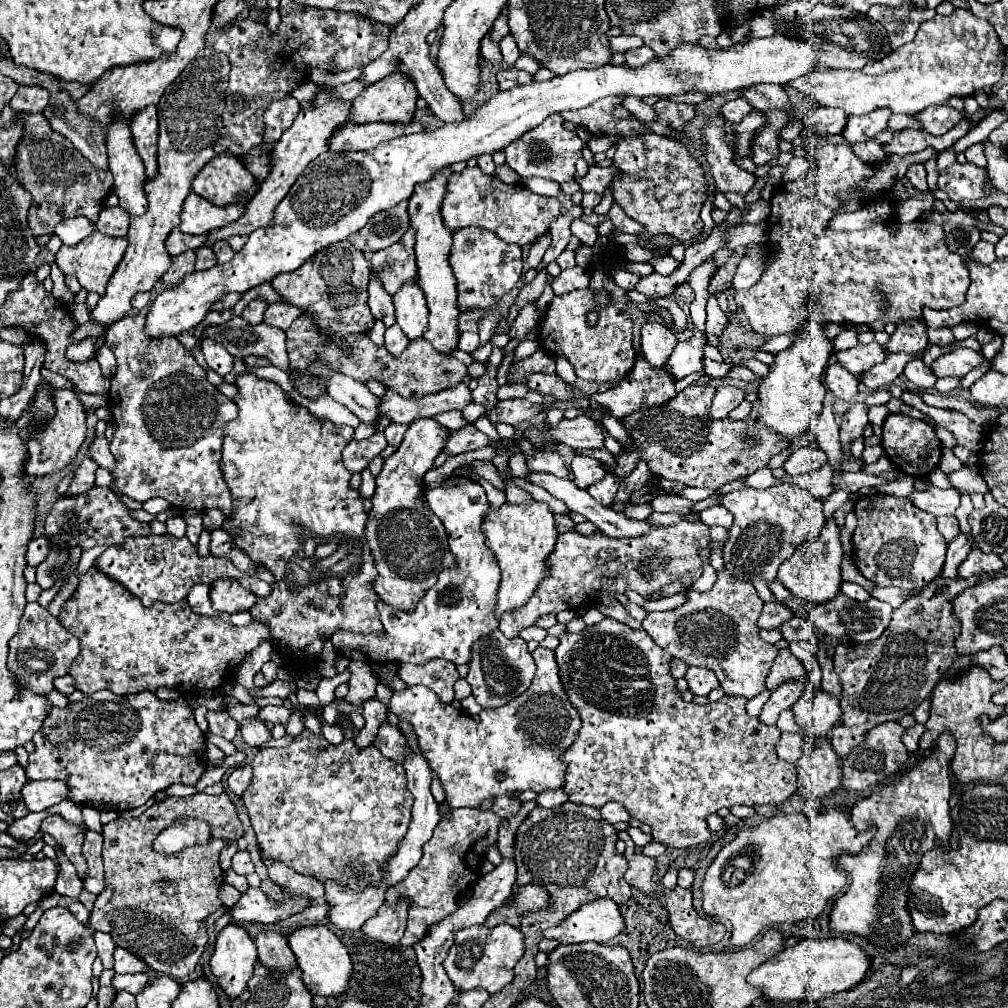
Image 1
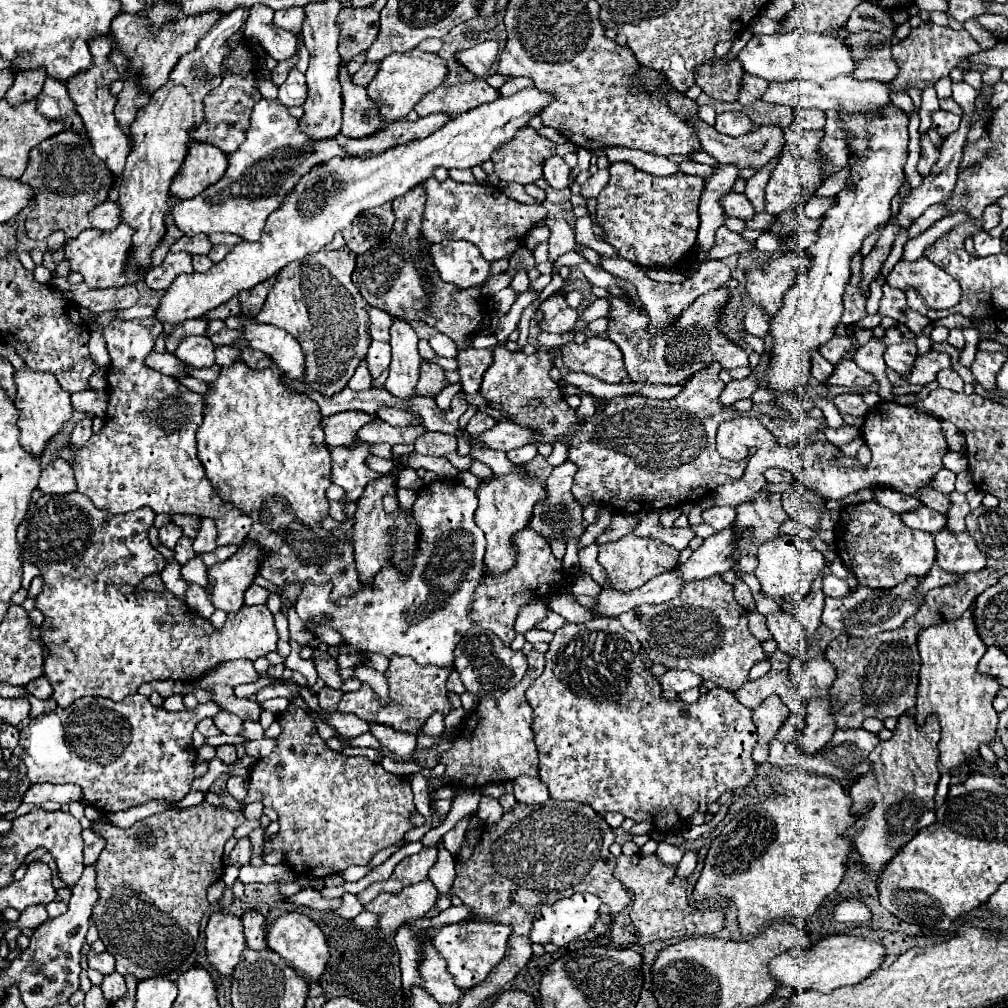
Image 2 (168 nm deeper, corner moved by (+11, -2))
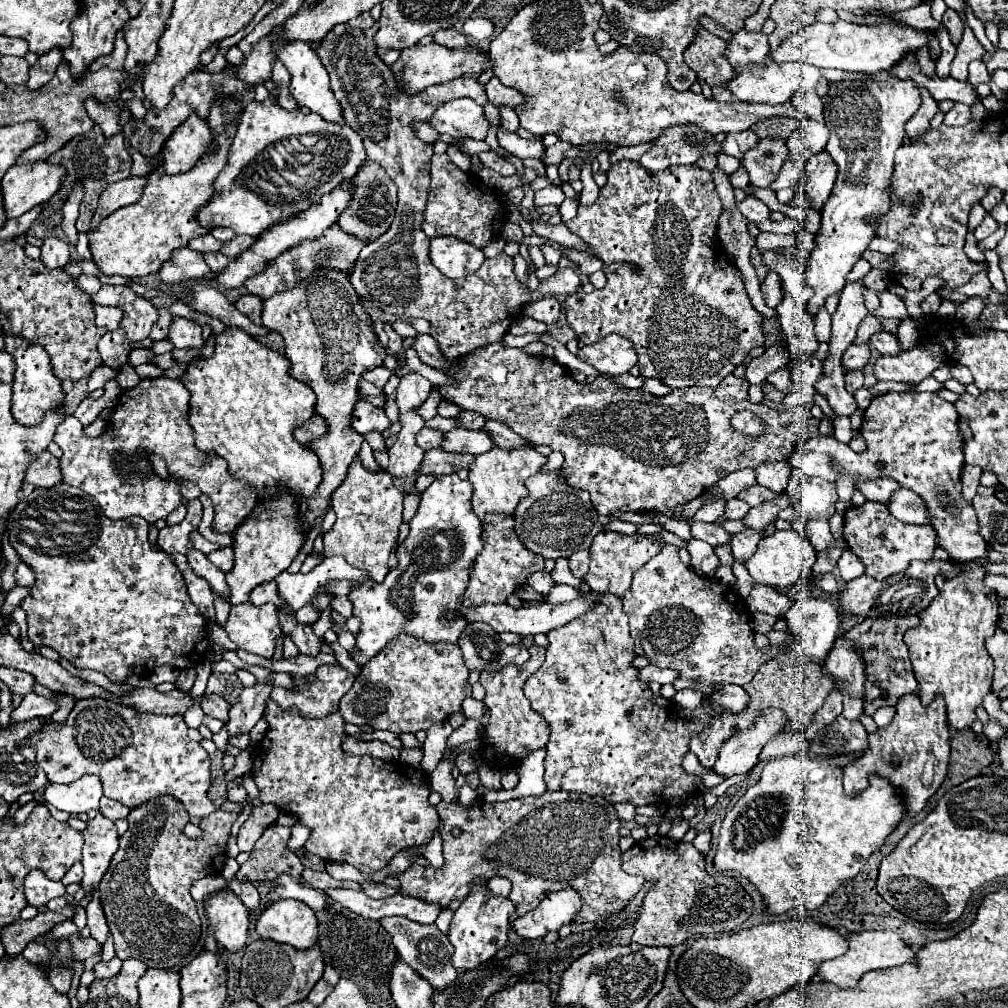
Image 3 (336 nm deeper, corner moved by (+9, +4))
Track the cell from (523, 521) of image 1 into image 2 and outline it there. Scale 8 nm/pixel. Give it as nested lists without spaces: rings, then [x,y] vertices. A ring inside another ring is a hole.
[[[526,472],[498,476],[496,480],[484,482],[482,488],[476,490],[478,508],[476,508],[476,524],[486,534],[486,574],[488,576],[502,576],[516,564],[518,548],[514,544],[514,536],[528,528],[532,520],[532,510],[546,498],[546,488]]]

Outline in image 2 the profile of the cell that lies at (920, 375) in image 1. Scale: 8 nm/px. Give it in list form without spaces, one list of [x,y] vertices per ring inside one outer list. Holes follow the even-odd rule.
[[[902,342],[902,344],[894,344],[886,348],[884,354],[884,362],[888,368],[892,368],[896,374],[906,376],[912,370],[912,364],[916,360],[918,352],[916,352],[916,342]]]

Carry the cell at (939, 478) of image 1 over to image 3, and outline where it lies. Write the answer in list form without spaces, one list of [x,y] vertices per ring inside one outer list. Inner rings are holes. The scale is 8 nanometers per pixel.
[[[964,466],[964,472],[962,472],[962,492],[964,492],[964,498],[966,500],[972,500],[974,494],[976,494],[976,488],[980,486],[980,476],[982,476],[982,470],[978,466]]]

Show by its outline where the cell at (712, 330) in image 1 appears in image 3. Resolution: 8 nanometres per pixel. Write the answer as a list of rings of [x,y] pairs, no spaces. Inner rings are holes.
[[[502,344],[476,348],[460,364],[452,362],[452,368],[444,372],[454,380],[454,384],[438,386],[442,400],[484,418],[504,422],[534,446],[544,444],[562,452],[564,464],[558,474],[570,486],[588,490],[596,512],[602,516],[612,516],[614,512],[652,510],[672,516],[678,506],[688,504],[730,472],[756,468],[768,460],[786,460],[790,452],[794,452],[794,448],[808,436],[806,424],[796,418],[796,414],[778,412],[766,404],[750,404],[746,392],[748,382],[732,374],[718,388],[680,388],[666,396],[654,396],[644,390],[610,384],[610,378],[606,376],[598,376],[594,384],[576,382],[574,376],[566,374],[564,366],[560,366],[554,358],[530,356],[520,348]],[[740,410],[758,414],[758,418],[766,424],[758,440],[744,436],[730,426],[730,418]]]

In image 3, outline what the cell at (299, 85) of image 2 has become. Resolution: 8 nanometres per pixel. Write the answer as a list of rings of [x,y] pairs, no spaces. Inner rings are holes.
[[[292,42],[290,46],[282,46],[282,50],[278,52],[278,58],[280,62],[288,68],[288,72],[292,74],[292,80],[290,80],[290,90],[292,90],[292,96],[296,98],[296,102],[300,106],[306,106],[310,108],[314,114],[322,116],[324,120],[328,122],[334,122],[334,124],[344,124],[344,116],[342,116],[342,108],[340,108],[340,102],[336,100],[332,88],[330,88],[330,80],[328,80],[328,74],[326,74],[326,68],[322,66],[322,62],[318,60],[316,52],[302,44],[302,42]]]

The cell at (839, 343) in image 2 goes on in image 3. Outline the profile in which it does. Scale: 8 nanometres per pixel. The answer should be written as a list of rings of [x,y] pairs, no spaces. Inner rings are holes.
[[[820,308],[818,314],[814,316],[814,334],[818,342],[830,340],[830,322],[832,322],[832,316],[826,312],[826,308]]]

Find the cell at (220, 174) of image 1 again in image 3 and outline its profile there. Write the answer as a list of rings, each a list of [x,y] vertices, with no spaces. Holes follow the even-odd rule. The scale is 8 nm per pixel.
[[[190,114],[186,122],[182,122],[172,136],[164,142],[162,150],[162,166],[166,174],[178,174],[190,170],[212,144],[212,130],[204,118],[198,114]]]

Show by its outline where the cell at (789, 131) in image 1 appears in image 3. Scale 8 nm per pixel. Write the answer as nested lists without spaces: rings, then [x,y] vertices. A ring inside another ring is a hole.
[[[780,138],[760,140],[754,150],[748,150],[746,158],[742,158],[742,166],[750,174],[750,184],[758,188],[768,188],[778,178],[786,154],[786,142]]]

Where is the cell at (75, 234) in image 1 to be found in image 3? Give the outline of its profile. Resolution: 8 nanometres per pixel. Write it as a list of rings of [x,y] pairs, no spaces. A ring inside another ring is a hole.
[[[46,238],[42,244],[40,260],[48,270],[64,268],[64,264],[70,260],[70,248],[60,238]]]

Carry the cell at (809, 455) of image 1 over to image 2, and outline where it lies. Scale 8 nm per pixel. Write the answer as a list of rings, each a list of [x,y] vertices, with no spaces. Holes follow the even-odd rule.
[[[768,468],[768,470],[764,472],[764,476],[766,476],[768,482],[792,482],[792,480],[794,480],[792,472],[782,470],[782,468]]]

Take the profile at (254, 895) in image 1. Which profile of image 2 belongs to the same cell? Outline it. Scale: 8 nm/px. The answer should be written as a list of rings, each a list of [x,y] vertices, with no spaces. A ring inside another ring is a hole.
[[[300,890],[292,896],[286,898],[290,904],[296,904],[296,906],[306,906],[306,908],[312,908],[312,910],[332,910],[332,908],[338,908],[340,906],[340,900],[334,898],[334,900],[324,900],[316,890]]]

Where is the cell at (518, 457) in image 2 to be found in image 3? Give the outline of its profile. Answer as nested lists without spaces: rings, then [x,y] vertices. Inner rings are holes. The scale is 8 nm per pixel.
[[[486,420],[482,430],[490,436],[490,440],[498,446],[498,448],[506,448],[506,450],[512,450],[512,448],[518,448],[518,446],[524,446],[528,444],[522,436],[514,434],[506,424],[498,422],[498,420]]]

